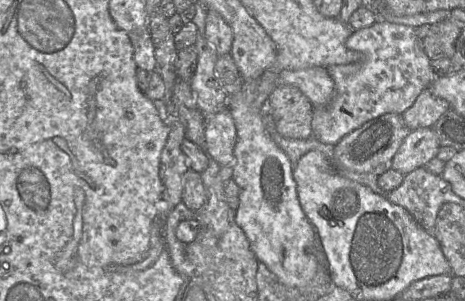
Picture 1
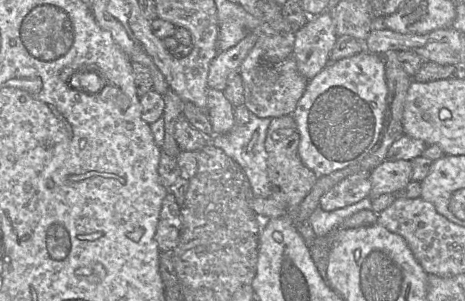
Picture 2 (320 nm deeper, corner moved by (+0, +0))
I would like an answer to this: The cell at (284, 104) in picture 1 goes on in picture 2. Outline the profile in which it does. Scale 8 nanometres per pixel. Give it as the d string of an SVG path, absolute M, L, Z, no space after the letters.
M293 115L272 118L269 124L265 149L268 155L268 175L271 183L271 195L267 198L255 197L253 209L262 219L292 216L305 197L316 184L318 175L306 167L298 154L300 134Z

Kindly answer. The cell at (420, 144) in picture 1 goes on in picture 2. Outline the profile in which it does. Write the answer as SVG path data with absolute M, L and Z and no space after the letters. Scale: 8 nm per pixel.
M408 160L386 161L371 171L371 200L382 194L396 194L411 181L412 163Z

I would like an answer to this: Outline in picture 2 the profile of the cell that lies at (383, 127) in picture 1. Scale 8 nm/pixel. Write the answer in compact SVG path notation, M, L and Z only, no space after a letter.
M361 171L341 180L320 199L320 207L333 211L355 204L369 196L371 171Z

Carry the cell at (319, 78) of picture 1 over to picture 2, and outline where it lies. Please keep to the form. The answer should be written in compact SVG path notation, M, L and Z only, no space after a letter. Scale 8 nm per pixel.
M260 30L255 45L240 65L239 73L243 81L245 105L259 118L272 119L293 115L309 81L299 72L293 56L277 63L263 59L265 38L267 33Z

